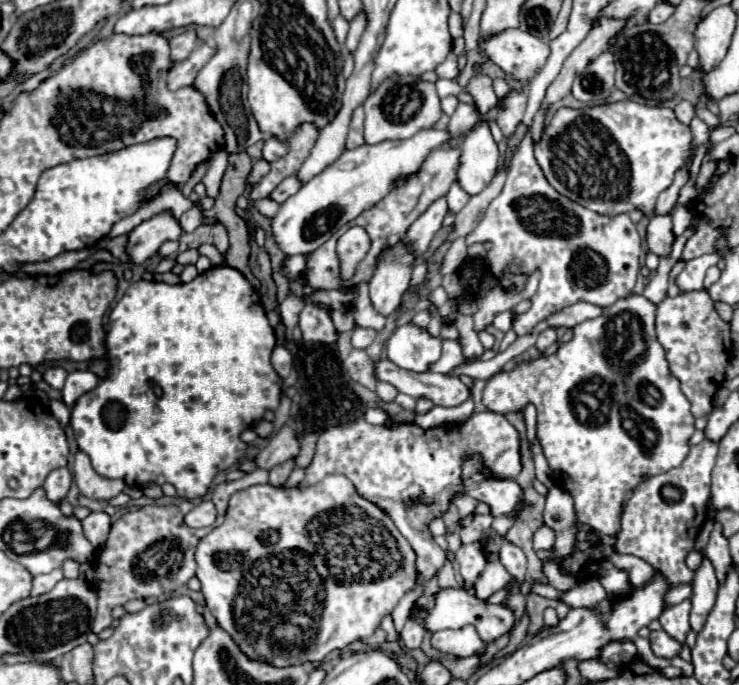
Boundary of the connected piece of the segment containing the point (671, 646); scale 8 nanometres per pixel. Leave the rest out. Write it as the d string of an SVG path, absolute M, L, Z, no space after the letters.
M658 629L658 631L650 631L650 637L648 637L650 645L652 645L652 651L656 657L664 657L664 659L672 659L680 653L682 645L672 639L664 629Z

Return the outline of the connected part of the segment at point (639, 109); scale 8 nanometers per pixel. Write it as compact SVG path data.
M624 99L618 103L604 103L584 109L558 109L544 127L534 153L538 165L544 171L544 177L560 195L600 215L620 215L640 209L646 217L650 217L654 213L658 195L668 189L668 185L672 185L676 169L680 169L680 165L692 157L694 143L690 127L676 121L672 109L648 107L632 99Z

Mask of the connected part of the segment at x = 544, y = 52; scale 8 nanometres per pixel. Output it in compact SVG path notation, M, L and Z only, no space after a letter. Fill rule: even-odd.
M520 29L494 33L488 37L488 41L478 41L478 49L506 75L514 77L520 83L528 83L544 67L550 55L546 41Z

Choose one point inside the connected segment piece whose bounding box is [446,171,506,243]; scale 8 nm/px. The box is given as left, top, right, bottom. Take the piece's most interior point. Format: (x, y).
(467, 219)

